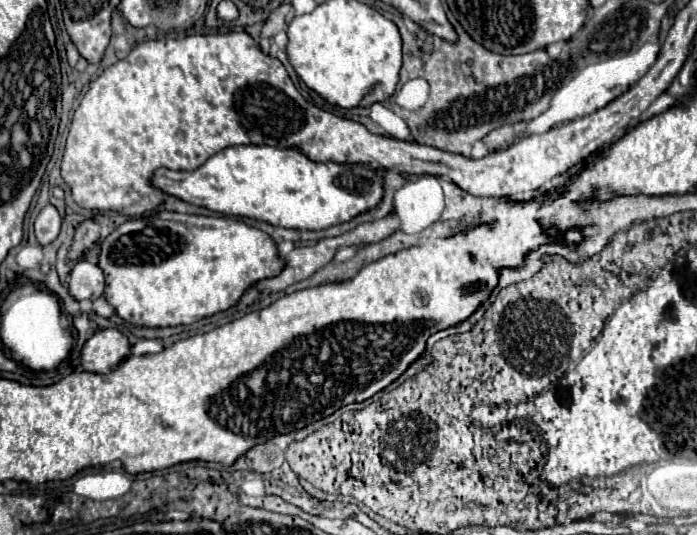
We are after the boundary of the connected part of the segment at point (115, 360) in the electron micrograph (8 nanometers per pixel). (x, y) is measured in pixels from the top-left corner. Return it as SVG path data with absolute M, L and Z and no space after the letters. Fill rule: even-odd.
M118 328L98 330L82 348L82 368L86 372L106 374L118 368L130 356L130 342Z

